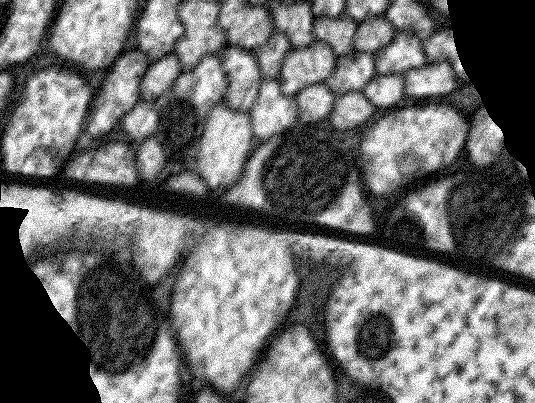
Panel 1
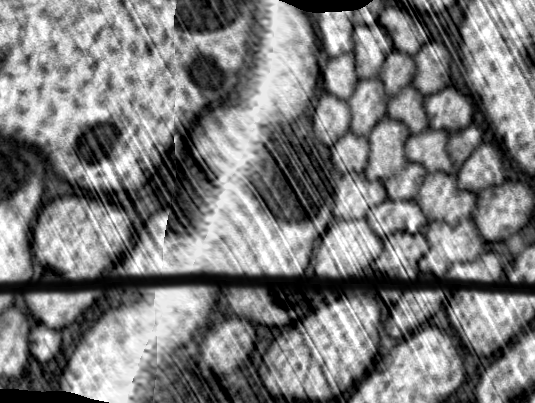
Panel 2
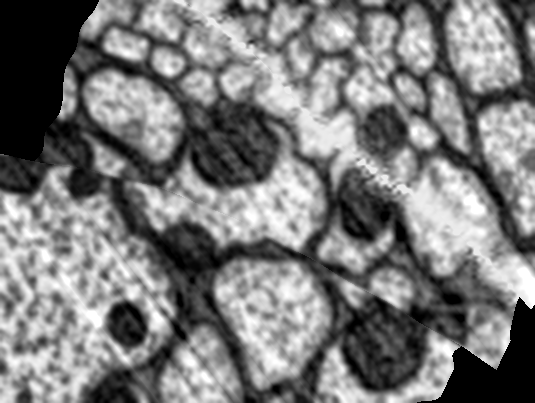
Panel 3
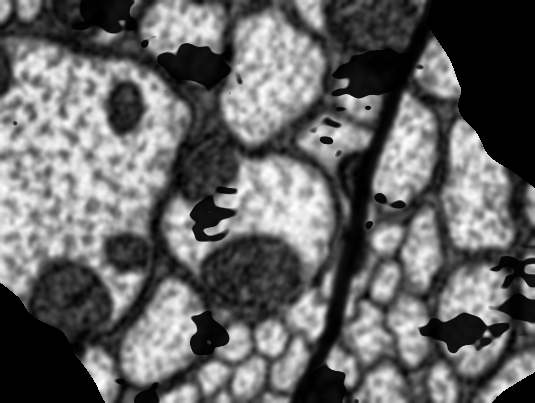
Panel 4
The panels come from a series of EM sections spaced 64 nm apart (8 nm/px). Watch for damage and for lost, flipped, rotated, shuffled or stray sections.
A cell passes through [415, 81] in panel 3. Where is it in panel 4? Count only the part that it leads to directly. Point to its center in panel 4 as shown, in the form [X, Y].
[387, 278]

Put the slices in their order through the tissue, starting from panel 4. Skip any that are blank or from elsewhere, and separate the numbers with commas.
4, 2, 1, 3

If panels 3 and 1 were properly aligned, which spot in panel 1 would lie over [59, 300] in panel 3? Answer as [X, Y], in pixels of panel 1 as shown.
[443, 320]

